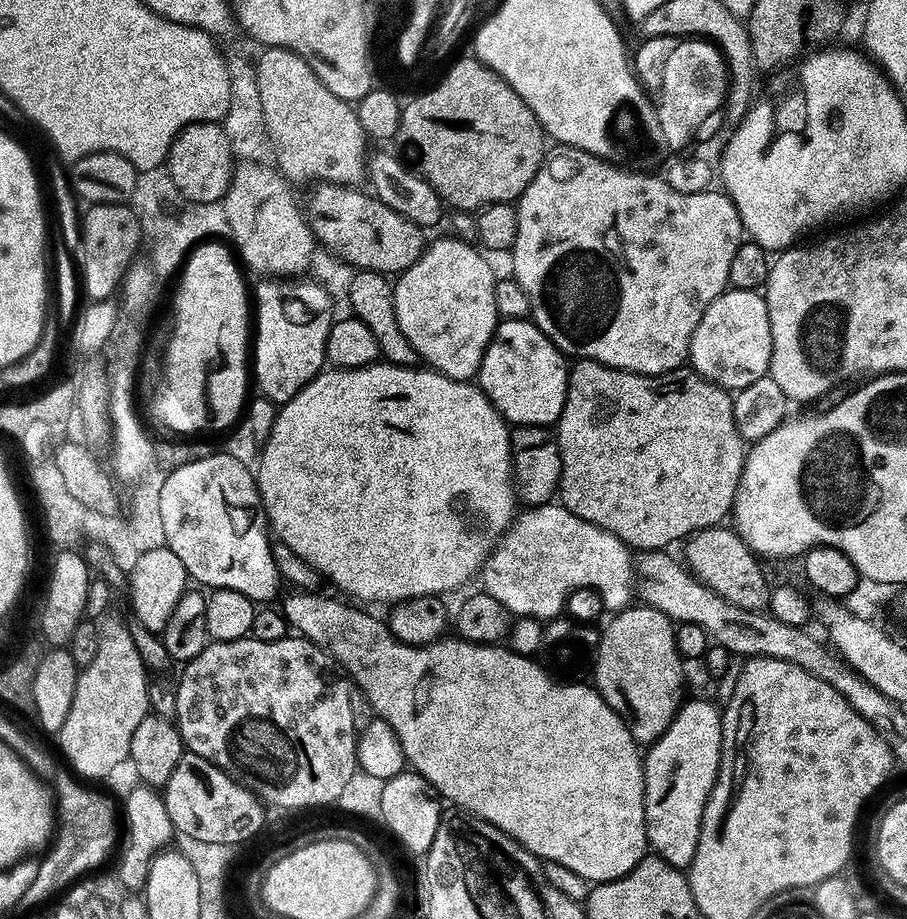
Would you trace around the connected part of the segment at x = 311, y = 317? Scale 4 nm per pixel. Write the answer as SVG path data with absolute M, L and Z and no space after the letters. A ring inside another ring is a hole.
M268 278L254 288L254 384L279 406L302 390L325 367L328 331L334 323L332 296L315 279L281 282Z

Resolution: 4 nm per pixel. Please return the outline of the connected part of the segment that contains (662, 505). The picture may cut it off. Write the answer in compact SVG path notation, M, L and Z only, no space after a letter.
M577 359L571 365L568 374L566 402L562 406L560 419L554 425L554 435L560 443L562 454L562 478L558 493L559 503L567 507L578 518L616 535L622 543L632 550L654 552L667 549L667 544L675 540L683 541L703 528L713 528L725 523L724 515L733 511L736 503L736 491L740 485L740 475L744 469L746 441L735 426L733 397L729 389L720 388L706 378L691 370L666 372L663 376L643 376L641 372L623 372L620 368L611 368L597 360Z

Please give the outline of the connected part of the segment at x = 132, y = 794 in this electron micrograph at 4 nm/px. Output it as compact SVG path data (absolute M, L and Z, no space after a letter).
M135 786L128 792L124 804L122 800L122 839L118 844L120 872L118 878L129 889L140 890L148 882L148 871L152 860L173 843L174 829L170 814L166 814L164 797L155 788Z

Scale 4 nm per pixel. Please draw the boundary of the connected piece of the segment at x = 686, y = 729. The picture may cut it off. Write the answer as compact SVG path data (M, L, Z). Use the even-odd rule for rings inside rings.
M685 699L670 722L670 726L653 744L647 745L643 753L644 761L644 821L651 851L670 866L681 870L691 864L702 826L702 814L706 810L708 796L720 769L722 750L722 712L708 700Z

